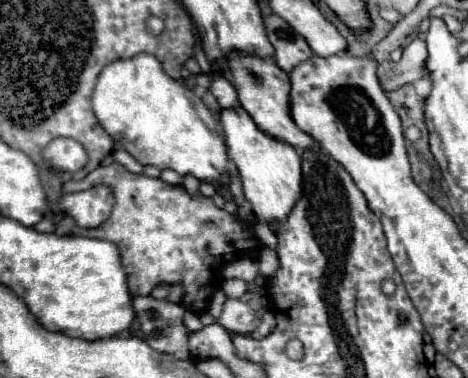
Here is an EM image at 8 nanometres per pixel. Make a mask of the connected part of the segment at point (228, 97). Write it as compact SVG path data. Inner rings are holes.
M213 75L211 81L211 93L217 97L219 105L223 109L231 109L231 107L239 107L239 99L237 99L237 91L231 85L229 79L225 79L223 75Z

